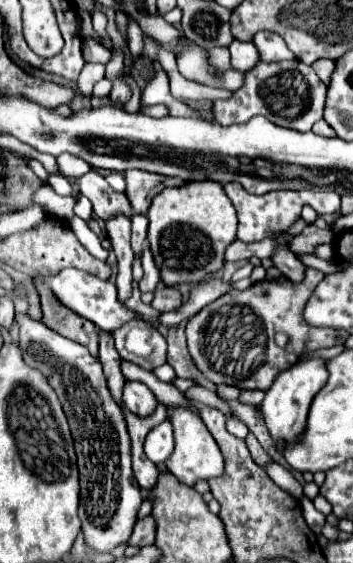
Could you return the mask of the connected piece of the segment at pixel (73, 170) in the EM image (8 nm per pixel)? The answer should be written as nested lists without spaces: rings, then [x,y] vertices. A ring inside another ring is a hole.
[[[63,153],[57,157],[57,167],[63,175],[67,175],[67,181],[71,183],[73,187],[73,193],[79,193],[79,189],[75,189],[75,177],[81,177],[83,173],[87,173],[87,169],[91,169],[87,165],[87,161],[75,157],[75,155],[69,155],[69,153]]]

